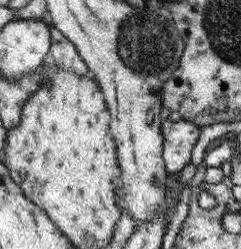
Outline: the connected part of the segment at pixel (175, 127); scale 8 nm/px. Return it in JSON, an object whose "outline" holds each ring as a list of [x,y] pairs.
{"outline":[[[162,120],[163,158],[167,171],[177,174],[190,163],[192,149],[201,133],[200,129],[200,126],[188,120]]]}

